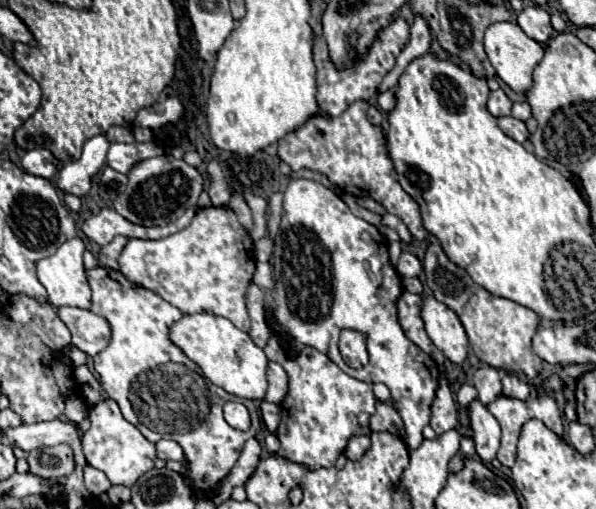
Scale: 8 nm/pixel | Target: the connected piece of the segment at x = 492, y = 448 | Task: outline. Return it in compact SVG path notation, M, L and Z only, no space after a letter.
M477 398L469 404L469 420L471 420L471 430L473 430L473 440L475 448L481 460L491 462L497 456L499 450L499 436L501 428L495 420L495 416L483 406Z

